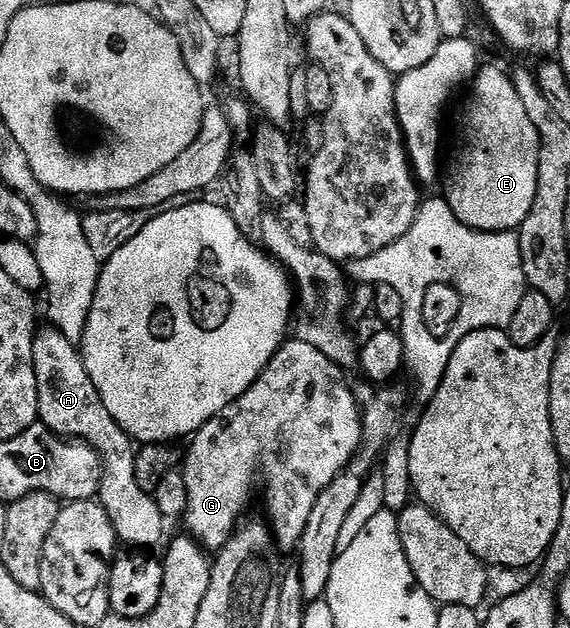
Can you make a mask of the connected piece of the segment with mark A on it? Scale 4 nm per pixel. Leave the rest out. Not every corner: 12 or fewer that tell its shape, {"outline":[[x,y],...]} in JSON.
{"outline":[[33,335],[40,425],[101,458],[99,501],[118,539],[157,546],[135,443],[107,412],[80,349]]}

